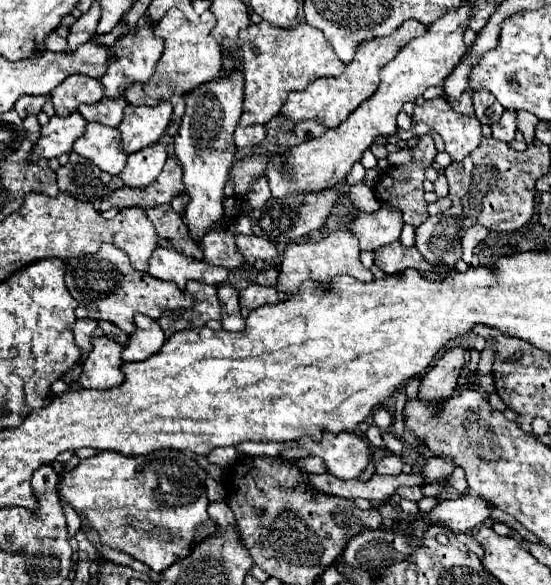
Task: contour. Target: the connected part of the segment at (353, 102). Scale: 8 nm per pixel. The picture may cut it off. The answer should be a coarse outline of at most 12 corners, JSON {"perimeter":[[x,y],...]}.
{"perimeter":[[426,27],[360,45],[338,77],[290,93],[280,115],[334,129],[378,89],[378,71]]}

